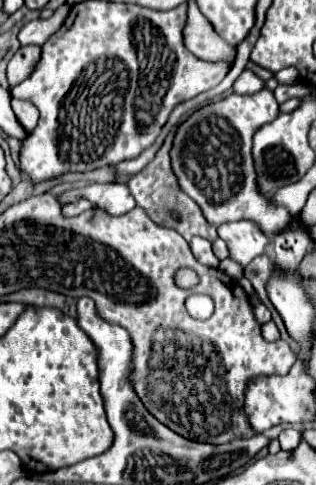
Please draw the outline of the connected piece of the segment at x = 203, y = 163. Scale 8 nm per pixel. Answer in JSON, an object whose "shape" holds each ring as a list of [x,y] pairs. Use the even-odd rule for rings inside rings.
{"shape":[[[262,89],[256,95],[228,95],[194,111],[178,127],[170,149],[172,171],[176,173],[180,189],[200,205],[210,225],[222,225],[218,229],[218,237],[226,241],[230,259],[240,265],[248,265],[256,255],[264,253],[268,237],[284,233],[294,221],[288,209],[272,205],[256,191],[256,173],[252,169],[252,135],[264,123],[274,121],[276,115],[278,101],[270,89]],[[252,221],[256,221],[268,237]]]}

